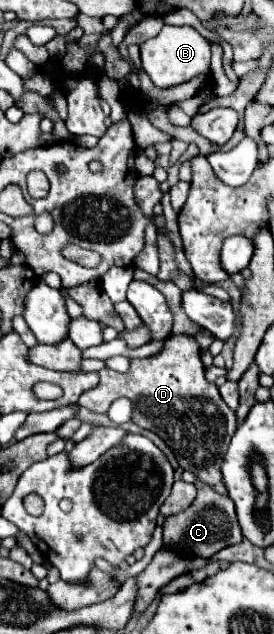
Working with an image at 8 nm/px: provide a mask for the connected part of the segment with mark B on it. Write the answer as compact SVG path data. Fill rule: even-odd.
M164 25L162 31L140 45L142 55L142 69L148 73L152 83L156 87L174 87L180 83L186 83L202 73L210 71L210 45L208 41L192 27L176 27L176 25Z

